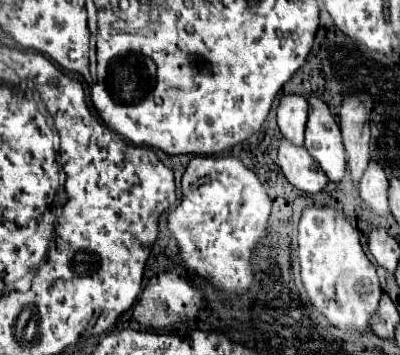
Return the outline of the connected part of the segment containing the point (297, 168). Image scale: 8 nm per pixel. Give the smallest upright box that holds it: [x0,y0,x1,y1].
[279,139,327,193]

